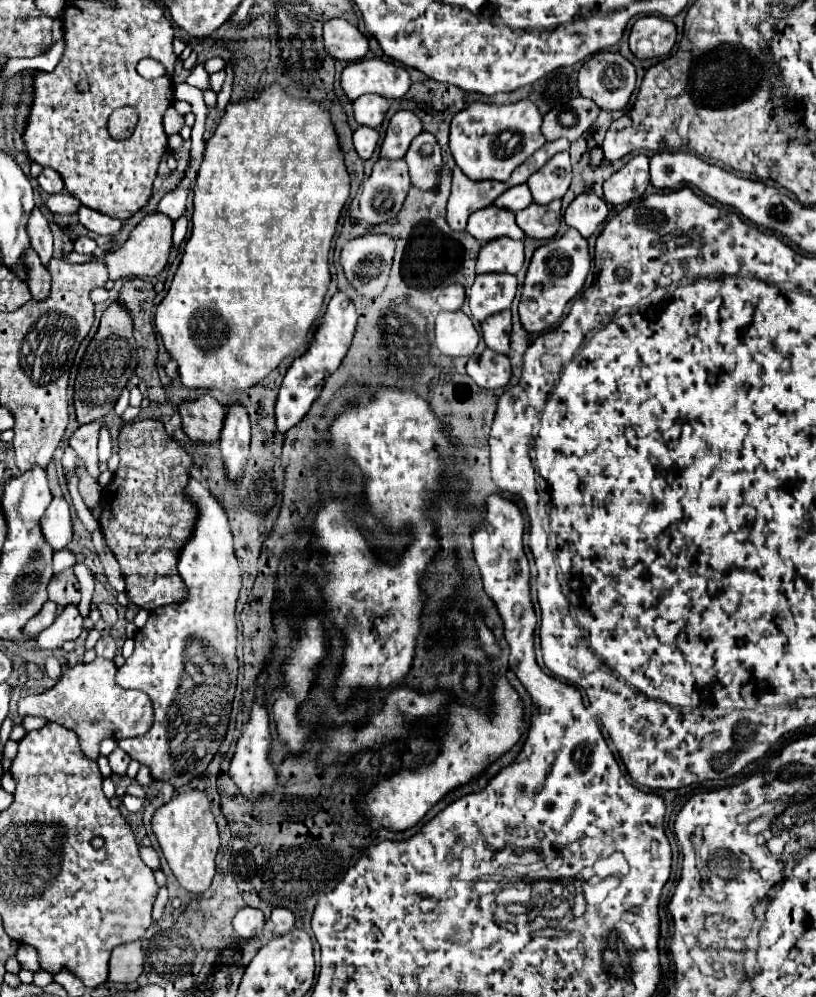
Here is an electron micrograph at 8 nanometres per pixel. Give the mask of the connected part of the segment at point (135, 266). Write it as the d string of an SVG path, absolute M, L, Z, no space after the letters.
M151 213L143 217L143 221L131 231L129 239L119 247L119 251L111 251L103 255L107 267L109 267L109 277L113 281L125 279L125 277L157 277L167 261L169 261L169 251L171 251L171 233L173 233L173 221L163 215L163 213Z

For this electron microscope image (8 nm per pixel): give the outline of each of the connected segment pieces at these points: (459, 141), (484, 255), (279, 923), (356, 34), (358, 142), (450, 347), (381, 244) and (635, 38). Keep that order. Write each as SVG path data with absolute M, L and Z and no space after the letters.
M517 101L511 105L487 105L473 103L465 111L457 113L451 121L449 147L455 163L469 179L495 179L507 181L515 167L543 147L545 137L541 133L541 113L529 101Z
M499 237L485 243L477 257L477 273L511 273L523 267L523 241Z
M273 911L271 913L271 923L275 935L285 935L295 927L295 917L291 911Z
M331 19L323 27L325 49L333 59L359 61L367 55L367 37L345 19Z
M357 127L355 133L353 133L353 143L355 143L355 149L359 153L361 159L369 159L377 147L377 141L379 141L379 131L373 129L373 127Z
M441 311L435 319L435 343L449 357L469 357L477 349L479 333L463 311Z
M365 233L361 237L349 239L343 249L341 249L341 267L345 271L345 277L349 279L349 283L365 297L375 299L389 277L389 269L391 269L391 261L393 261L393 253L395 253L395 239L391 235L383 235L383 233Z
M645 15L639 17L629 35L629 47L631 53L639 59L649 57L661 57L667 55L677 41L677 29L675 25L659 15Z

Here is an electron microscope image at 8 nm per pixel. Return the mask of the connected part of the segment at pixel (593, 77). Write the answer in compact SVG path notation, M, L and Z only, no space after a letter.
M597 53L583 63L579 69L579 93L595 101L601 109L621 111L629 103L635 89L635 67L619 53Z

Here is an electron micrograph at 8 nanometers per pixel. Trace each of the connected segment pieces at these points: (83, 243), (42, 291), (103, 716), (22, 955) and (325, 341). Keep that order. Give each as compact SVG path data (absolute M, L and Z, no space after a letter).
M79 237L75 239L75 251L77 253L93 253L97 249L97 243L89 237Z
M29 249L29 255L25 255L25 263L29 263L29 289L33 301L45 301L51 293L51 275L39 261L39 255Z
M95 657L91 663L81 663L67 669L57 685L41 695L27 695L19 699L19 715L45 717L65 729L77 733L81 749L89 759L99 757L99 743L107 737L139 737L153 725L153 707L145 693L129 691L115 683L117 667L113 660Z
M19 945L17 953L15 953L15 959L19 961L21 969L27 969L27 971L39 971L39 963L37 963L37 951L29 945Z
M341 291L335 293L327 305L327 313L323 317L323 323L317 327L315 337L313 337L307 353L293 361L293 365L289 367L289 371L283 379L283 385L279 389L275 415L277 415L277 429L281 433L287 433L291 427L295 427L307 415L313 401L319 397L319 393L325 385L325 379L331 373L335 373L335 369L341 365L341 361L351 345L355 325L357 325L357 311L355 311L353 301Z

